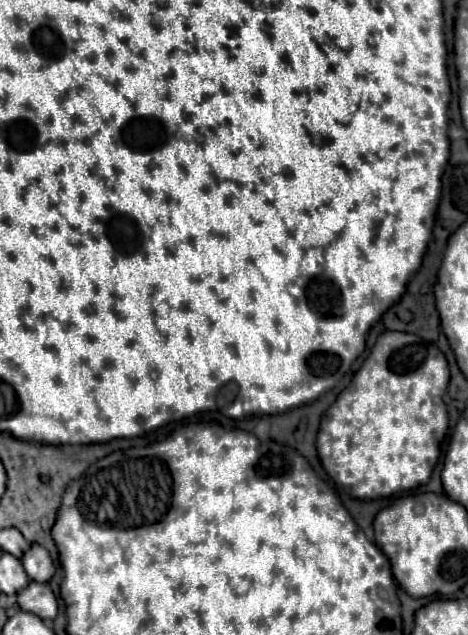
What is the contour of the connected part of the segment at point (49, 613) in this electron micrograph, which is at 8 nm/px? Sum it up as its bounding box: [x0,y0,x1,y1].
[18,581,58,619]

